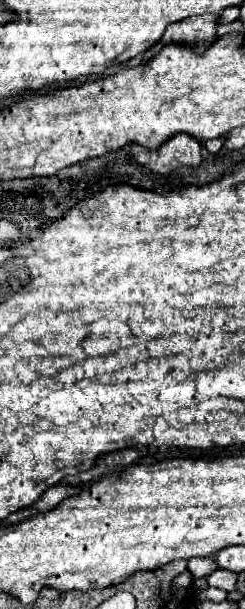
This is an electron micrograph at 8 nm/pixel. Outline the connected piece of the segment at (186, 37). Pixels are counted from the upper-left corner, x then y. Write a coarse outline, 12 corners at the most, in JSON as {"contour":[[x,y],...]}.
{"contour":[[192,16],[170,24],[162,40],[144,54],[154,58],[170,42],[202,52],[216,36],[218,16]]}

